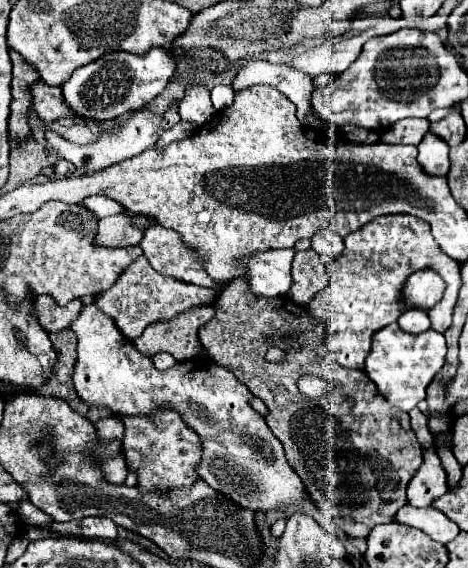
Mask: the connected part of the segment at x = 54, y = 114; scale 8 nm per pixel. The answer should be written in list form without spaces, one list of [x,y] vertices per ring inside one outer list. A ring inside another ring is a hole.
[[[43,82],[33,86],[33,110],[45,122],[57,122],[59,118],[77,118],[77,112],[65,102],[61,88],[51,88]]]

